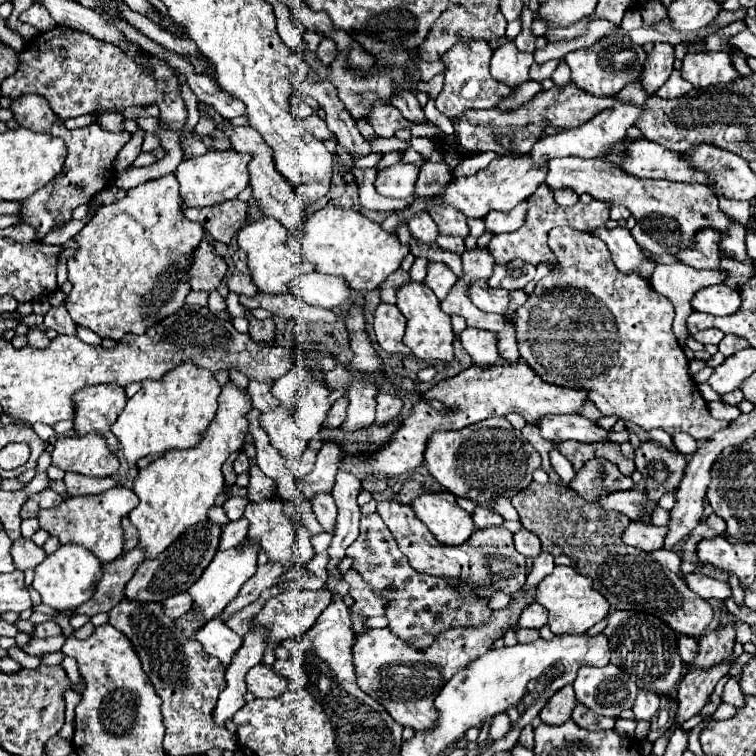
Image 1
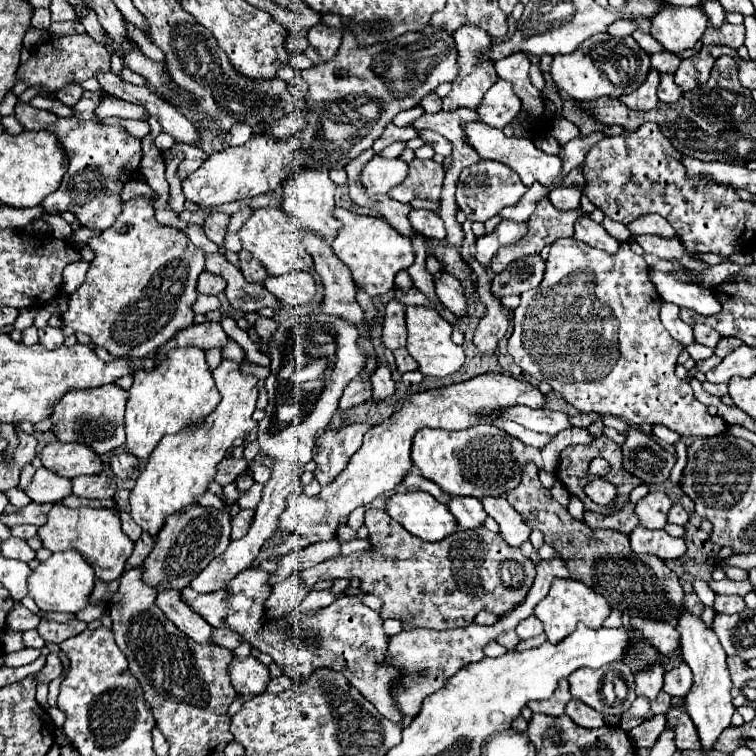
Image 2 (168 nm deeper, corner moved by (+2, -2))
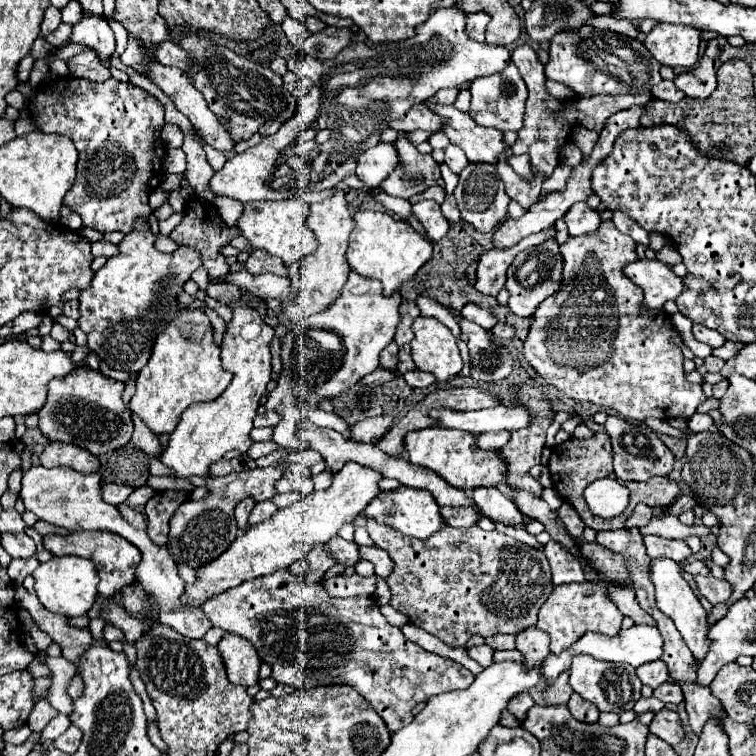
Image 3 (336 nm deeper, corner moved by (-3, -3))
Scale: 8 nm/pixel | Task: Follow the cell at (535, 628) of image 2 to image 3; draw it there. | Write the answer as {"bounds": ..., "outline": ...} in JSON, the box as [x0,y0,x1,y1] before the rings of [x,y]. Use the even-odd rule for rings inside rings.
{"bounds":[516,627,550,667],"outline":[[[530,627],[516,635],[516,649],[524,655],[526,667],[538,667],[538,663],[542,663],[546,655],[550,655],[548,645],[550,637],[536,627]]]}

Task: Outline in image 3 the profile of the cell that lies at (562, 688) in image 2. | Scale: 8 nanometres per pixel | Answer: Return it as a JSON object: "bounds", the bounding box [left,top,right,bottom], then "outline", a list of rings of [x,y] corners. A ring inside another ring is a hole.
{"bounds":[530,671,574,705],"outline":[[[564,671],[562,675],[558,675],[558,679],[554,683],[550,683],[550,687],[546,687],[546,691],[538,691],[538,687],[534,687],[534,691],[530,691],[532,699],[538,705],[566,705],[570,695],[574,693],[568,683],[568,673],[570,671]]]}

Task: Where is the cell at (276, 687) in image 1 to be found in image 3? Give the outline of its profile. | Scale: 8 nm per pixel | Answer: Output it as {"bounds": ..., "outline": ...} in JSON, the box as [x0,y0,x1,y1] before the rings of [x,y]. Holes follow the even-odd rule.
{"bounds":[216,633,260,687],"outline":[[[224,633],[216,647],[222,655],[230,683],[244,687],[258,683],[260,657],[248,639],[242,639],[234,633]]]}

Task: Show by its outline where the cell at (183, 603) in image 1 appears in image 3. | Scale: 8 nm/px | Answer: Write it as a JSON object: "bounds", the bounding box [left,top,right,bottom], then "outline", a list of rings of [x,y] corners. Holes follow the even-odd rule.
{"bounds":[202,569,474,733],"outline":[[[288,569],[244,581],[242,585],[208,599],[202,611],[212,625],[248,639],[256,647],[260,659],[272,667],[272,679],[278,683],[288,683],[296,689],[312,689],[318,685],[350,685],[362,697],[366,697],[368,703],[372,703],[374,711],[384,719],[390,733],[412,721],[412,709],[418,703],[428,701],[438,693],[466,689],[474,681],[474,675],[460,663],[428,653],[420,645],[408,641],[400,627],[394,627],[386,621],[374,597],[330,597],[326,595],[322,583],[306,583],[302,575],[294,575]]]}

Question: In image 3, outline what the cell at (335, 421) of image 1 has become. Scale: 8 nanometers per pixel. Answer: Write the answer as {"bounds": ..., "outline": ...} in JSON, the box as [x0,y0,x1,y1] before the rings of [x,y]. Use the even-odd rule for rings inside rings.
{"bounds":[362,367,396,385],"outline":[[[378,367],[378,369],[372,371],[370,375],[362,377],[362,381],[364,381],[364,385],[382,385],[384,381],[392,381],[394,377],[396,377],[394,371],[384,371],[382,367]]]}

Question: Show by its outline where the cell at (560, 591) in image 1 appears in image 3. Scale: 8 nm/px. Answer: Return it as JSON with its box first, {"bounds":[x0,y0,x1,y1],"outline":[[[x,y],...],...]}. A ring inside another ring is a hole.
{"bounds":[536,583,622,653],"outline":[[[566,583],[554,587],[552,595],[546,599],[542,609],[538,611],[536,627],[550,635],[550,651],[560,653],[572,647],[586,631],[598,631],[604,635],[616,635],[622,625],[622,613],[608,599],[606,587],[600,583]]]}

